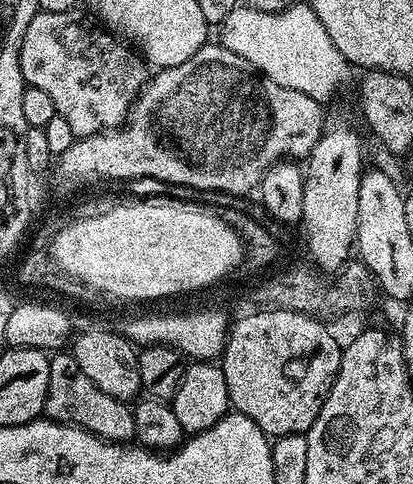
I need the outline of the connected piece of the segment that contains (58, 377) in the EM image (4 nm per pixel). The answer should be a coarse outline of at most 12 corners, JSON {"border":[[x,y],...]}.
{"border":[[78,357],[51,358],[46,417],[109,442],[136,435],[132,407],[101,392]]}

